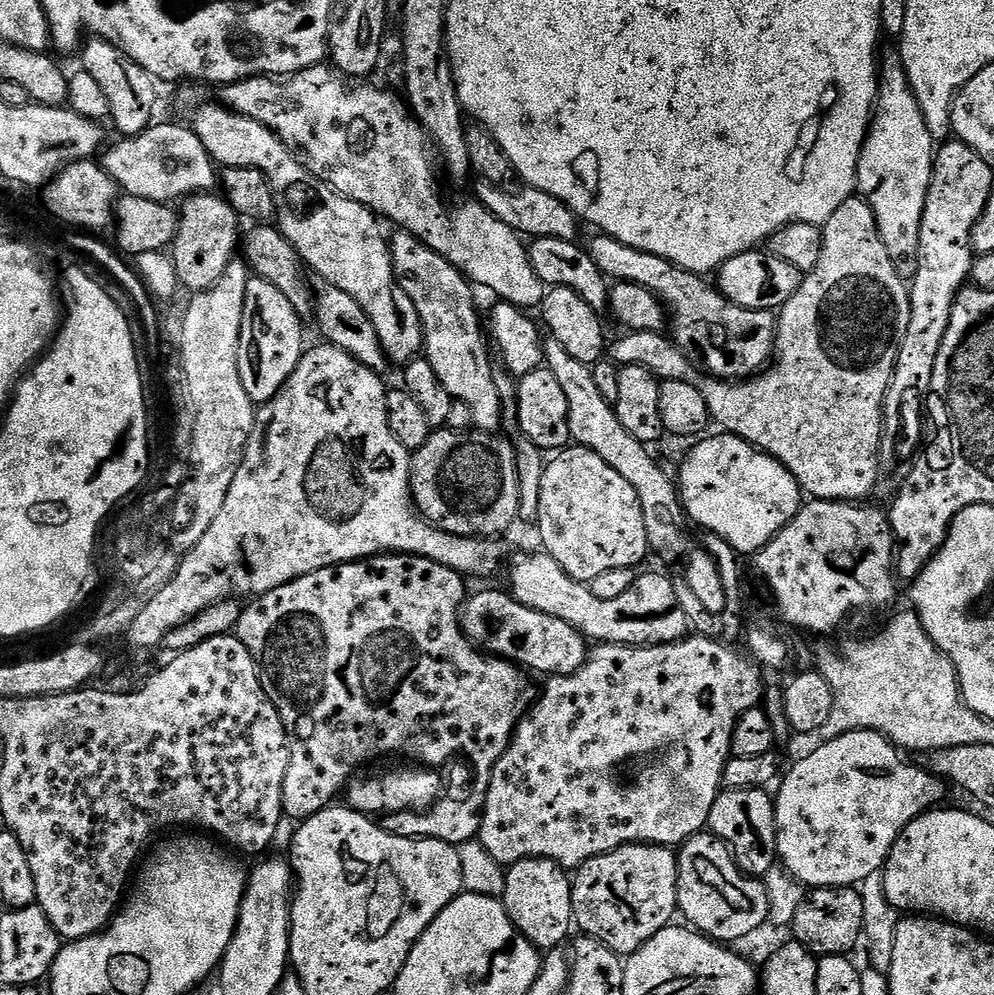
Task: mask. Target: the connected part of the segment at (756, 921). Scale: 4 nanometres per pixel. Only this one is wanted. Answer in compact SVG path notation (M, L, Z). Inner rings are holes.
M705 830L692 836L679 849L678 859L678 898L676 906L679 915L685 916L687 923L695 931L717 941L731 942L755 930L768 920L767 894L763 883L759 879L745 876L736 860L732 857L732 850L723 844L718 837Z

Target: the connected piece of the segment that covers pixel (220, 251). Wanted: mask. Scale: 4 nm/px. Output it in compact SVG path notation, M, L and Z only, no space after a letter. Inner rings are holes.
M199 194L191 195L183 201L178 212L179 224L177 226L176 238L170 247L170 257L176 266L177 278L184 288L189 288L189 293L195 294L205 292L208 288L214 287L218 278L226 274L226 270L234 262L235 254L238 252L238 245L242 240L242 231L240 232L241 221L228 201L220 194Z

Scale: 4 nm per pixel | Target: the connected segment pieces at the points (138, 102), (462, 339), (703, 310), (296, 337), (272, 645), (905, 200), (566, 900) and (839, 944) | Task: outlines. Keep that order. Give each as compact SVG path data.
M92 38L83 45L84 52L83 71L90 74L90 78L94 78L94 82L98 82L98 86L102 86L102 94L106 94L106 102L110 102L110 124L120 131L121 137L137 136L140 132L144 132L153 123L152 111L156 108L156 87L157 81L142 66L138 66L138 62L134 62L126 53L118 46L114 46L109 40L101 40Z
M403 230L397 233L390 240L392 265L400 287L412 299L420 315L426 358L430 366L434 366L438 382L442 382L453 401L469 408L471 423L484 430L491 429L492 420L499 421L502 416L500 388L492 377L489 341L485 329L484 332L480 329L480 316L472 301L473 285L449 260L444 260L437 252L427 248L421 240Z
M596 234L586 251L609 281L637 284L653 292L670 313L671 339L679 348L693 348L704 359L703 367L711 375L733 382L746 380L773 359L778 320L772 312L738 306L726 299L719 287L711 288L703 275L682 270L666 258L626 246L612 236Z
M259 278L249 279L238 370L242 386L246 386L246 394L250 394L253 404L263 406L270 403L282 390L290 374L294 374L306 351L304 324L305 321L296 313L294 306L290 306L290 298L286 298L278 286Z
M381 554L369 556L367 560L352 560L348 564L336 564L333 568L323 568L308 576L300 576L288 584L264 593L263 596L255 597L249 603L252 605L241 614L240 621L234 628L234 634L243 642L246 650L250 650L257 668L260 669L260 681L264 692L278 710L284 728L288 732L290 755L288 773L284 779L284 816L287 819L303 822L321 812L323 808L335 805L336 795L340 791L341 795L349 787L353 777L357 775L355 772L371 760L380 760L383 756L405 756L408 759L405 761L415 762L428 770L440 770L440 767L448 760L448 780L446 776L446 787L441 791L439 800L426 812L394 812L385 815L382 827L395 836L405 836L411 840L417 838L441 840L457 846L479 837L480 817L488 797L488 783L492 777L492 771L502 758L504 751L508 749L508 745L511 744L513 735L526 712L524 699L528 696L527 678L529 677L513 661L485 654L465 636L462 627L462 609L466 603L464 584L466 584L465 577L460 573L430 558Z
M892 50L888 57L883 57L882 63L878 68L878 75L880 78L880 89L876 92L876 107L872 113L872 123L868 125L868 136L864 140L864 145L860 151L860 161L858 162L858 174L856 175L856 186L859 195L867 204L872 207L874 218L878 222L878 234L882 234L882 242L886 246L886 250L892 259L897 262L903 262L917 255L920 251L920 235L922 234L922 214L926 210L926 198L930 190L930 182L932 181L932 162L934 159L934 141L930 130L926 126L926 118L922 118L922 106L918 106L918 98L914 94L914 90L908 81L908 75L904 69L904 63L900 57L899 51Z
M530 858L519 860L505 871L506 890L503 894L505 908L508 909L514 926L535 948L551 950L565 942L568 931L573 931L572 880L569 873L553 860Z
M813 888L805 895L790 925L795 943L808 949L813 956L843 956L851 953L852 947L861 943L863 930L863 902L859 891L851 888Z

